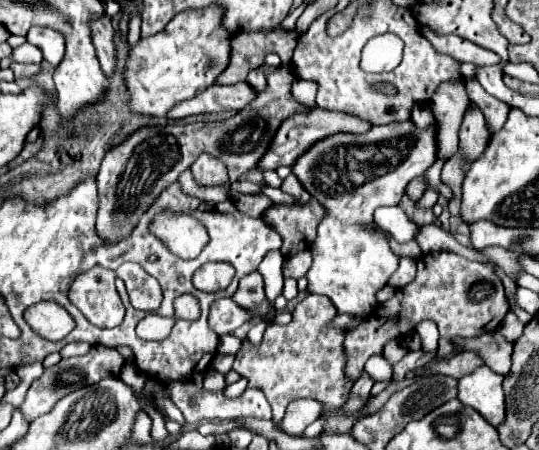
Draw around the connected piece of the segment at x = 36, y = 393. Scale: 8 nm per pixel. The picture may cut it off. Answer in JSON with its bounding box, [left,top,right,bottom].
[20,347,124,421]

